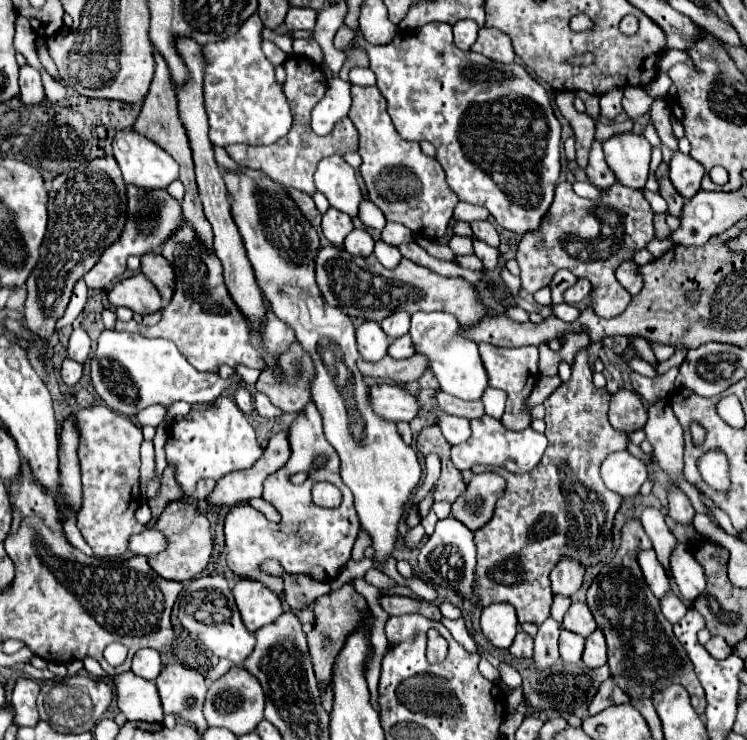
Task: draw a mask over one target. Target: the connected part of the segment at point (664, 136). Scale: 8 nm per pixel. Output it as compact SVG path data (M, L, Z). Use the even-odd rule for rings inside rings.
M654 100L652 108L650 108L650 116L652 116L654 128L656 128L656 132L658 132L660 140L662 140L662 144L676 152L678 138L676 138L674 132L672 132L672 122L670 122L670 108L668 108L668 104Z

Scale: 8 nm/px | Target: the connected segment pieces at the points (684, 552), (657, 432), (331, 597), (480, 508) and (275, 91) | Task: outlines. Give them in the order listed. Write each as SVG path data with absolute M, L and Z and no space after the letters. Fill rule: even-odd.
M676 544L670 556L670 574L678 586L678 592L686 600L694 600L706 586L704 568L694 560L690 544Z
M658 398L656 402L652 402L652 404L648 406L648 422L646 422L646 426L644 426L644 432L646 432L646 440L654 446L652 456L654 456L654 460L658 462L660 470L670 478L672 484L676 484L676 486L680 486L682 490L686 490L686 496L690 498L690 502L692 502L692 506L696 508L696 512L707 514L708 510L704 508L704 504L702 504L702 496L700 496L698 488L694 488L694 486L692 486L690 482L686 482L684 476L682 476L682 468L684 468L684 464L682 464L682 458L684 458L684 430L682 430L682 426L678 424L678 418L674 416L674 410L670 408L668 398Z
M352 580L346 582L342 588L338 590L330 590L328 594L320 596L316 602L314 602L314 616L316 616L316 622L314 622L314 628L312 632L308 634L308 646L310 646L310 656L312 656L312 662L314 662L314 672L316 672L316 678L318 678L318 686L322 688L324 682L330 682L330 672L332 672L332 662L336 658L336 654L340 652L340 648L344 646L346 642L346 636L358 628L360 624L360 616L362 616L362 610L366 608L366 600L354 590L354 584Z
M496 472L474 474L464 494L452 504L452 516L472 532L482 528L494 512L496 500L504 494L506 482Z
M252 14L236 34L203 46L208 60L204 80L204 104L210 120L210 140L214 146L230 144L274 144L292 124L288 102L274 80L274 68L262 52L264 24Z

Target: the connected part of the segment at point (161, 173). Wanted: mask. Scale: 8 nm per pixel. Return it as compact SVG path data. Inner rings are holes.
M122 130L114 138L114 158L122 170L126 184L134 184L138 188L168 188L170 182L178 178L178 164L170 154L166 154L160 146L150 142L148 138L132 132Z

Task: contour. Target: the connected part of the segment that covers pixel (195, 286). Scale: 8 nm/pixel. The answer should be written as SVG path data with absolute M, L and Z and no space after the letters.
M184 220L184 224L162 244L162 256L170 260L174 268L174 296L170 304L162 310L162 320L156 326L142 326L136 320L116 322L114 330L122 332L140 332L148 338L166 338L172 340L182 356L200 372L210 370L216 372L220 364L236 366L244 364L250 368L264 370L266 360L262 354L250 344L252 324L242 316L242 310L236 308L232 296L228 294L222 278L222 264L200 240L194 228Z

